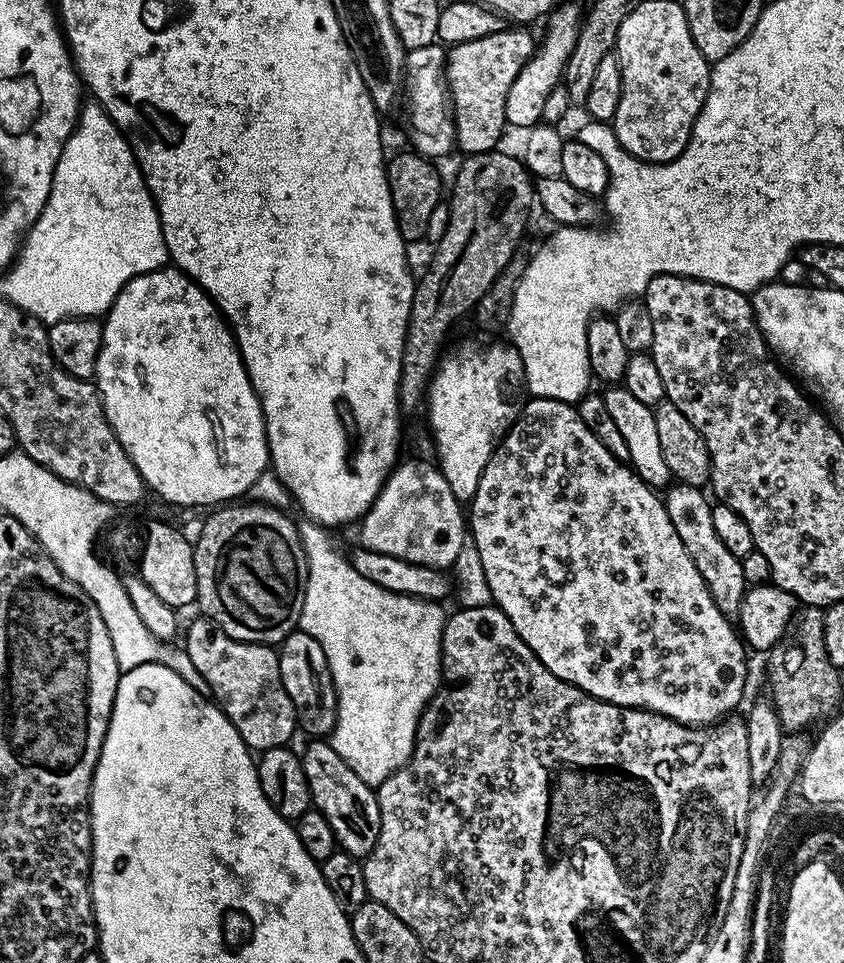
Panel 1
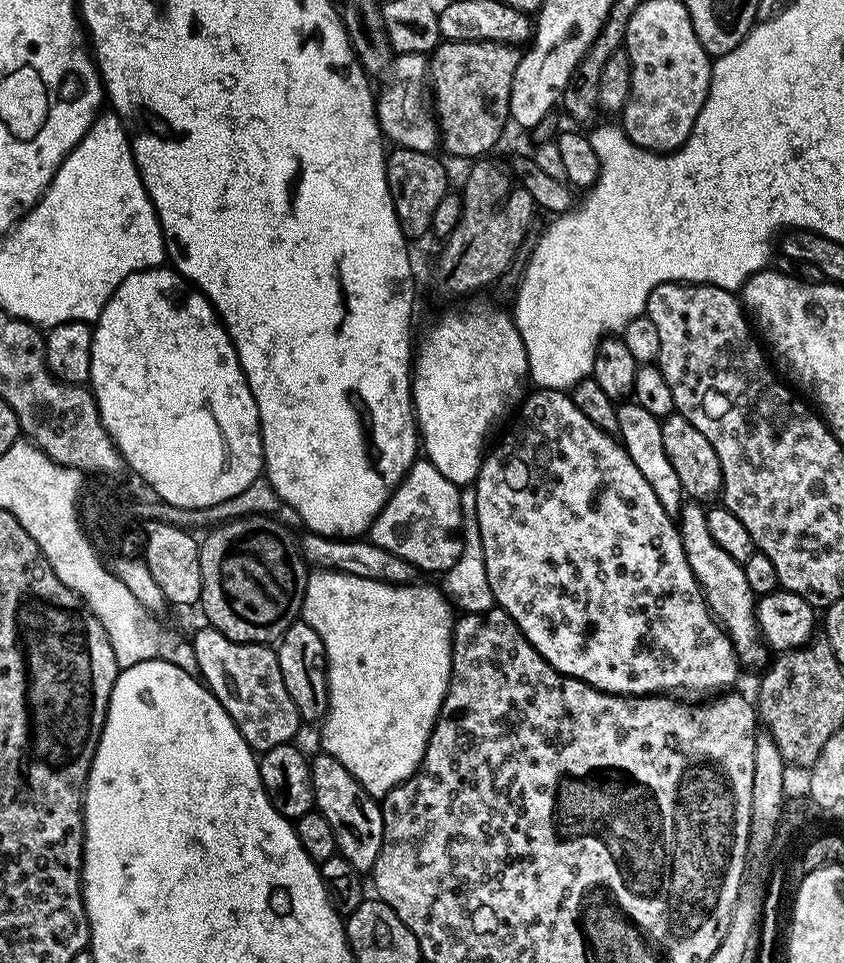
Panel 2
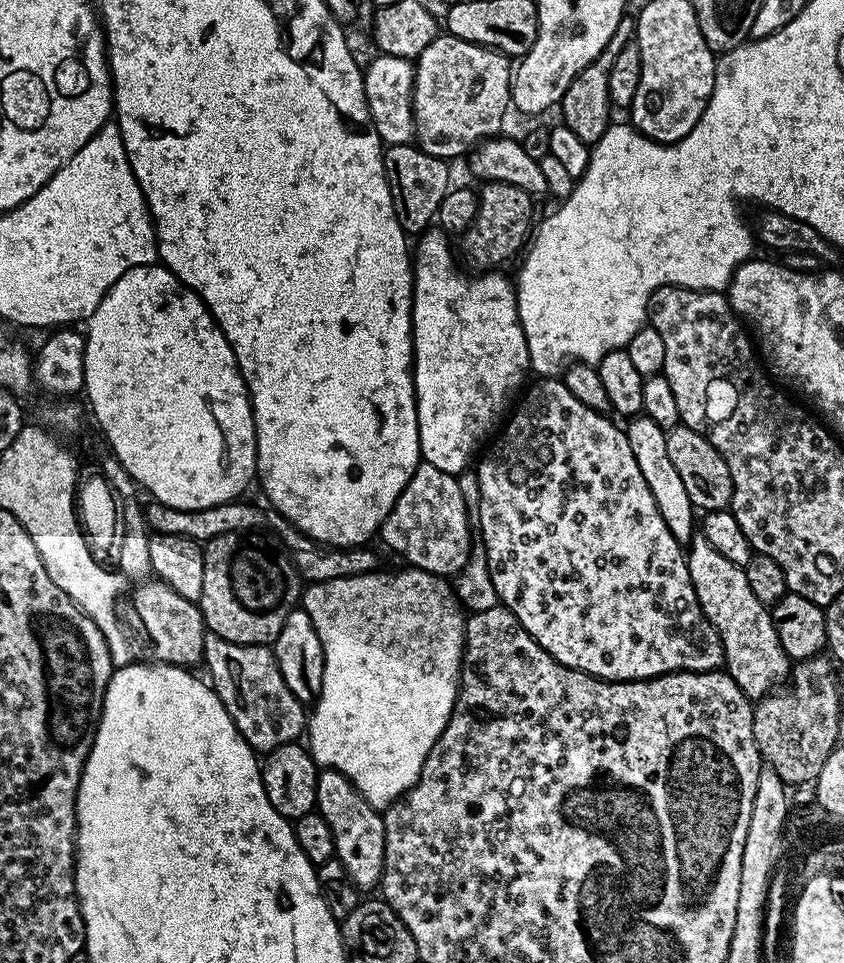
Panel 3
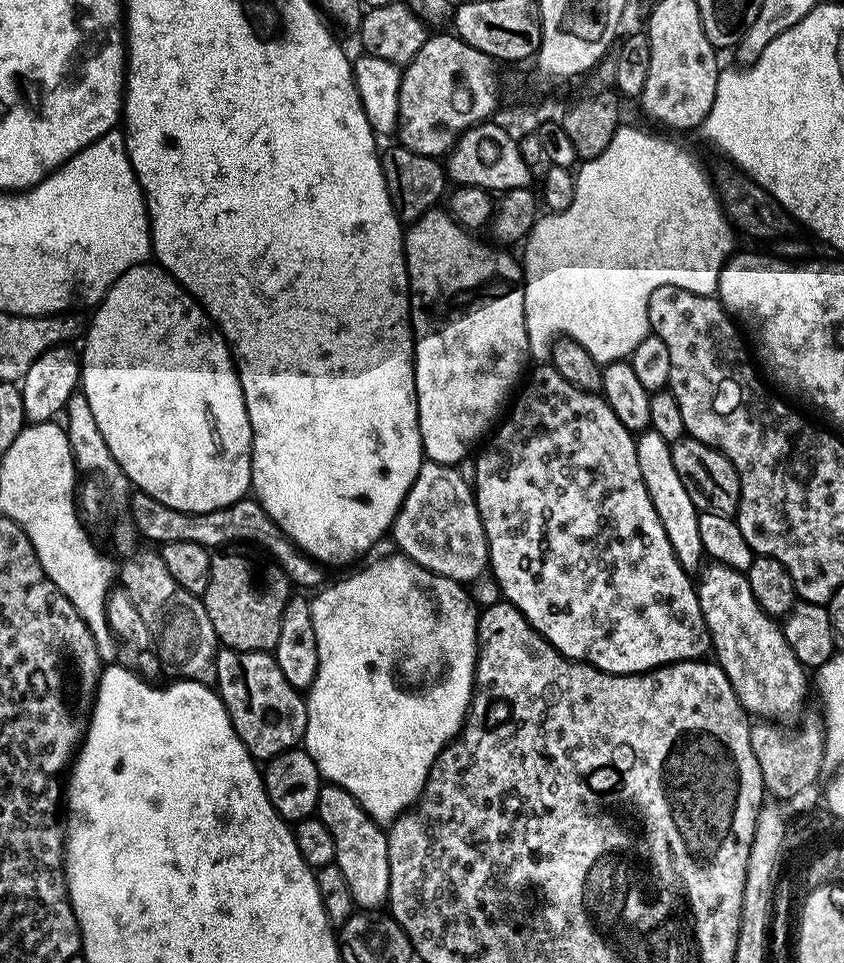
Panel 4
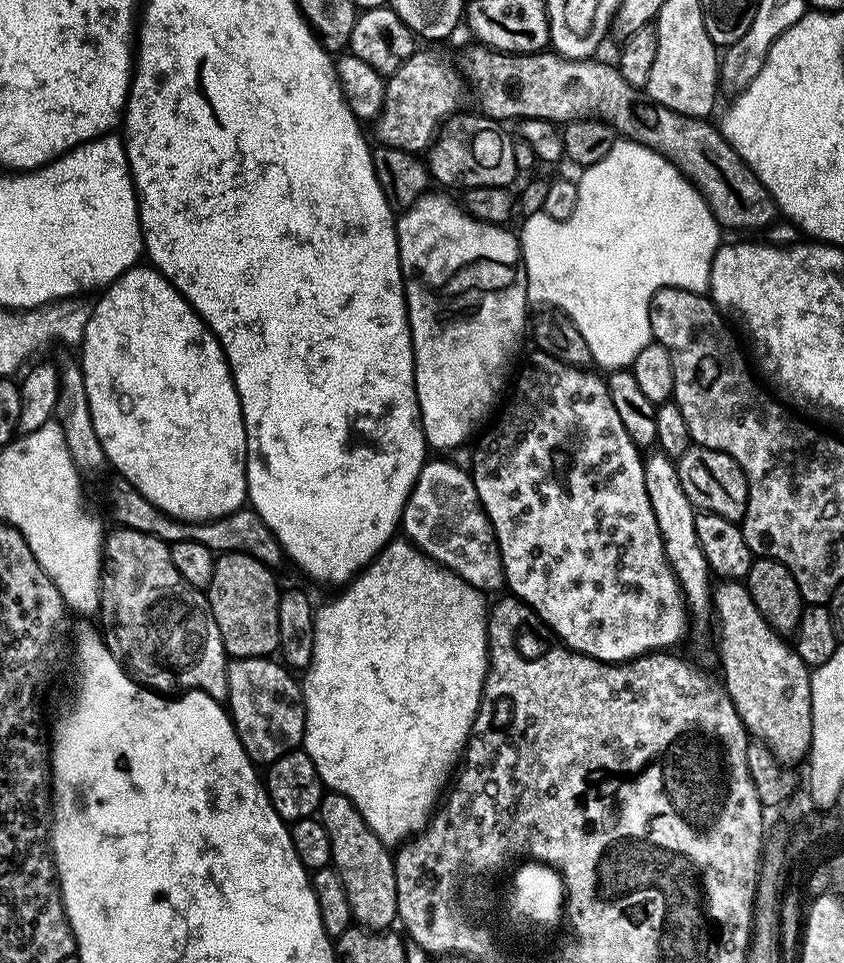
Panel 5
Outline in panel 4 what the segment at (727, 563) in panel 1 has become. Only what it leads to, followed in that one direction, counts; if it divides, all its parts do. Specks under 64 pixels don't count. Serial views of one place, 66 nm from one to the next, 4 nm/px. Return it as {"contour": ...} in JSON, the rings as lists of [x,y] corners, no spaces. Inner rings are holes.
{"contour":[[[712,562],[699,573],[695,585],[702,618],[712,639],[715,663],[720,664],[726,678],[730,678],[730,686],[745,712],[764,722],[795,721],[805,711],[804,699],[808,696],[808,688],[810,692],[810,676],[804,665],[798,662],[794,650],[790,650],[783,627],[758,606],[758,598],[754,598],[754,590],[750,590],[747,575],[725,564]]]}

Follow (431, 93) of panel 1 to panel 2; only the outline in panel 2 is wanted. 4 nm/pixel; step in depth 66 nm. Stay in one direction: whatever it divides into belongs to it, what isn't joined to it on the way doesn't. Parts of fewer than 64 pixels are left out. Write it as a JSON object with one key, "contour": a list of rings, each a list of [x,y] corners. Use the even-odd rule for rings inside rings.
{"contour":[[[402,53],[393,59],[388,81],[376,96],[376,120],[393,145],[406,150],[435,153],[441,143],[440,127],[430,107],[430,60],[425,53]]]}

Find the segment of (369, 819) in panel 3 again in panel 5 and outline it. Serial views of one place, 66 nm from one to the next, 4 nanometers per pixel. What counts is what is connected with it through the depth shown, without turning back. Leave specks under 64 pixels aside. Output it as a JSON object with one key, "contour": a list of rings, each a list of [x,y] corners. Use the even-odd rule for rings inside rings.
{"contour":[[[325,791],[320,799],[318,818],[322,826],[326,826],[326,834],[330,834],[331,867],[342,878],[342,886],[346,886],[353,921],[373,930],[391,929],[392,923],[395,925],[398,920],[398,890],[394,874],[396,861],[389,845],[384,844],[370,826],[366,826],[354,802],[341,792]]]}

